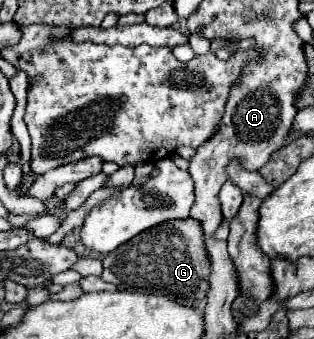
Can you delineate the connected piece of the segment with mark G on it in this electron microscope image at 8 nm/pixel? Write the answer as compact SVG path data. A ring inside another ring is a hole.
M174 219L168 223L160 223L156 227L150 227L148 231L142 231L136 235L136 239L130 239L128 243L120 245L116 251L108 253L104 257L104 273L102 279L108 283L114 283L118 289L138 289L144 293L164 293L184 303L204 301L208 293L208 257L204 255L204 239L202 239L202 227L196 219Z

